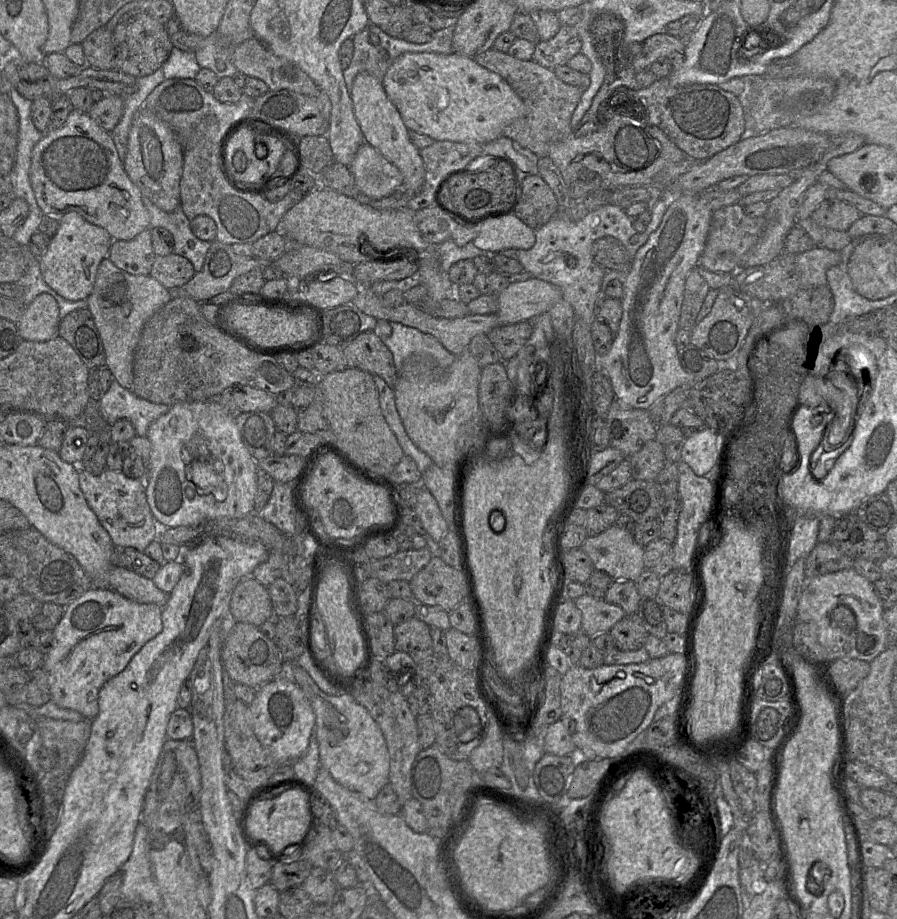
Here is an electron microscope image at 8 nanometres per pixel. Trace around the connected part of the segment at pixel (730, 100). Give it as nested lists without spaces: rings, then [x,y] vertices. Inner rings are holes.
[[[668,77],[657,78],[650,86],[641,87],[637,91],[628,88],[622,93],[611,94],[600,104],[598,108],[598,121],[602,126],[606,126],[607,121],[612,121],[615,117],[622,117],[624,110],[627,116],[635,118],[636,112],[645,110],[647,114],[647,122],[659,127],[670,140],[680,148],[687,157],[695,161],[703,161],[713,157],[720,151],[726,149],[732,144],[740,141],[748,132],[746,130],[746,109],[744,108],[744,100],[735,96],[731,92],[727,92],[716,84],[685,84],[672,86]]]

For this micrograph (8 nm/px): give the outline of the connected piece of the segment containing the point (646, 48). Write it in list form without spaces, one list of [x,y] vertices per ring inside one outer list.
[[[667,33],[655,34],[643,42],[639,54],[633,57],[632,66],[636,72],[648,69],[650,65],[660,59],[668,58],[673,52],[684,52],[686,39]]]

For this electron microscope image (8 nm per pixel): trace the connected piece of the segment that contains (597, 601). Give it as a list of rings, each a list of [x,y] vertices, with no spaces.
[[[583,594],[574,600],[581,612],[581,631],[590,637],[609,631],[626,613],[618,605],[607,603],[603,598]]]

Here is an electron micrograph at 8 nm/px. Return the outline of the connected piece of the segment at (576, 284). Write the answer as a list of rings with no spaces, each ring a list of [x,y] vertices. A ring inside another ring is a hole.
[[[669,190],[652,191],[652,198],[647,201],[651,221],[641,233],[638,233],[633,227],[633,219],[635,218],[629,217],[625,213],[625,209],[607,204],[589,212],[579,221],[564,220],[557,216],[552,217],[545,225],[534,231],[535,243],[528,250],[508,248],[500,252],[486,252],[477,248],[473,242],[458,246],[452,240],[447,240],[436,247],[441,269],[448,272],[451,266],[460,260],[473,260],[480,255],[494,257],[496,253],[500,253],[519,261],[524,271],[531,273],[533,277],[557,286],[562,291],[562,298],[573,308],[575,319],[591,325],[595,320],[596,303],[605,291],[607,284],[611,280],[619,279],[624,285],[626,279],[626,272],[605,270],[594,261],[591,254],[593,243],[602,237],[612,236],[624,245],[630,257],[633,258],[637,250],[659,227],[665,212],[673,202],[674,196],[677,195],[673,195]]]

